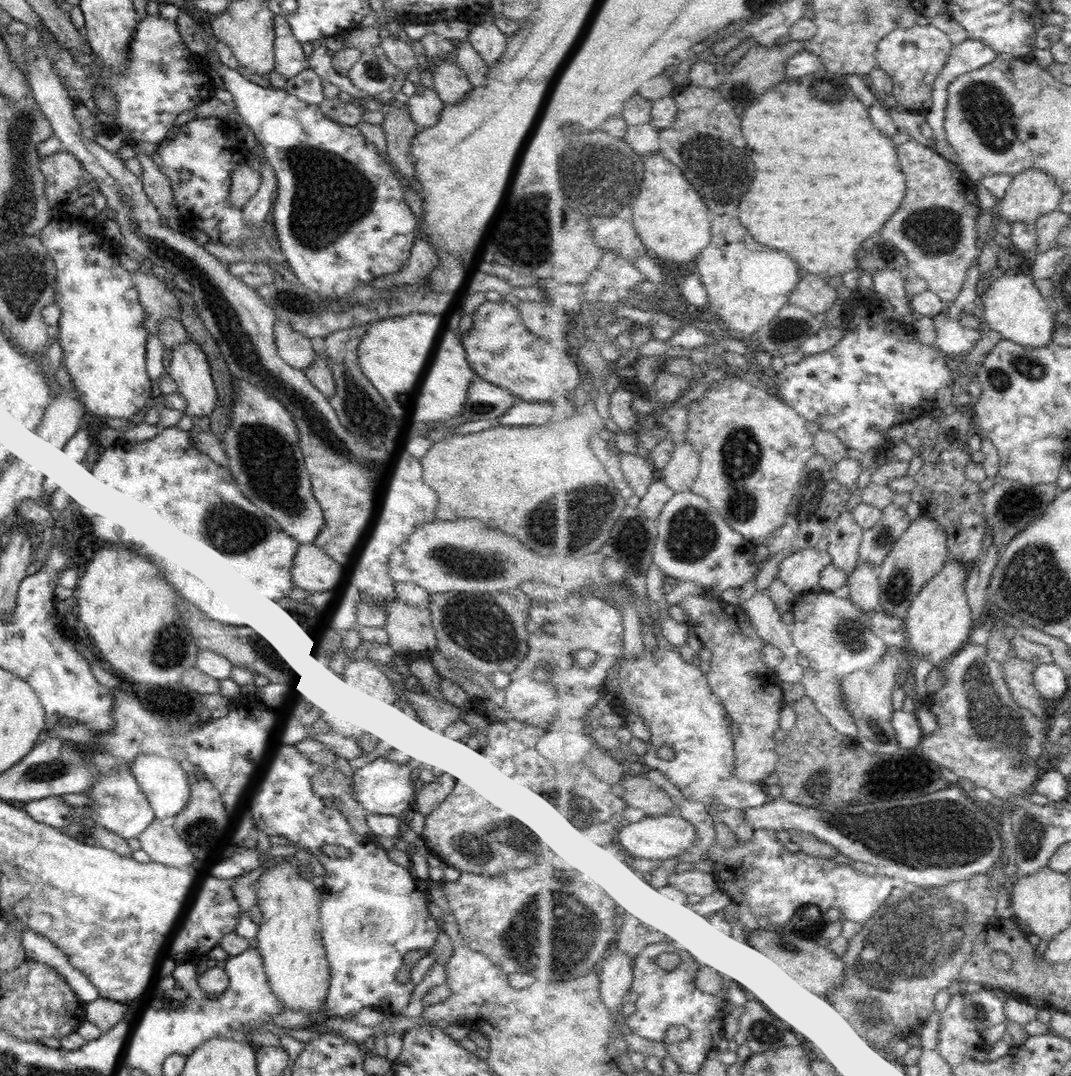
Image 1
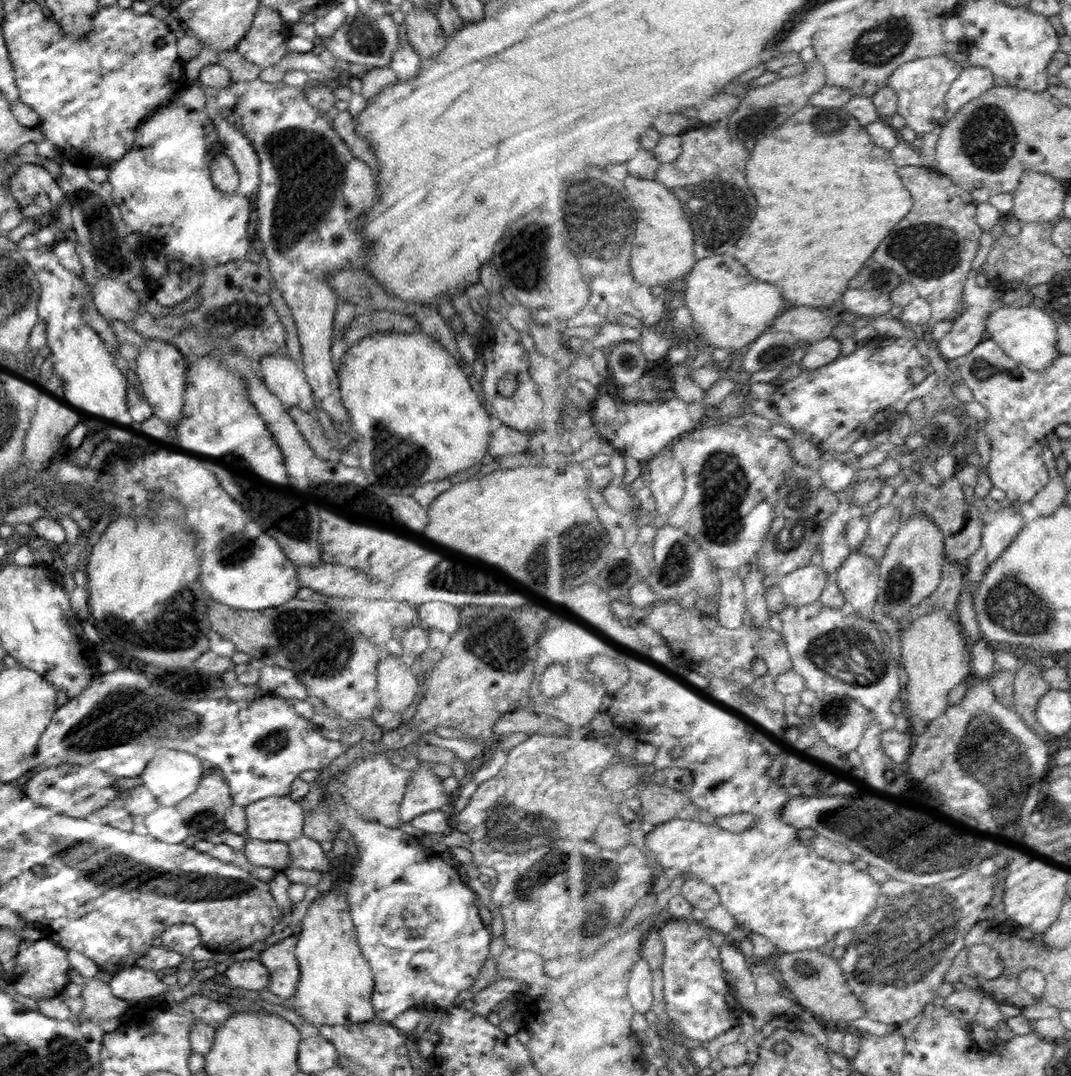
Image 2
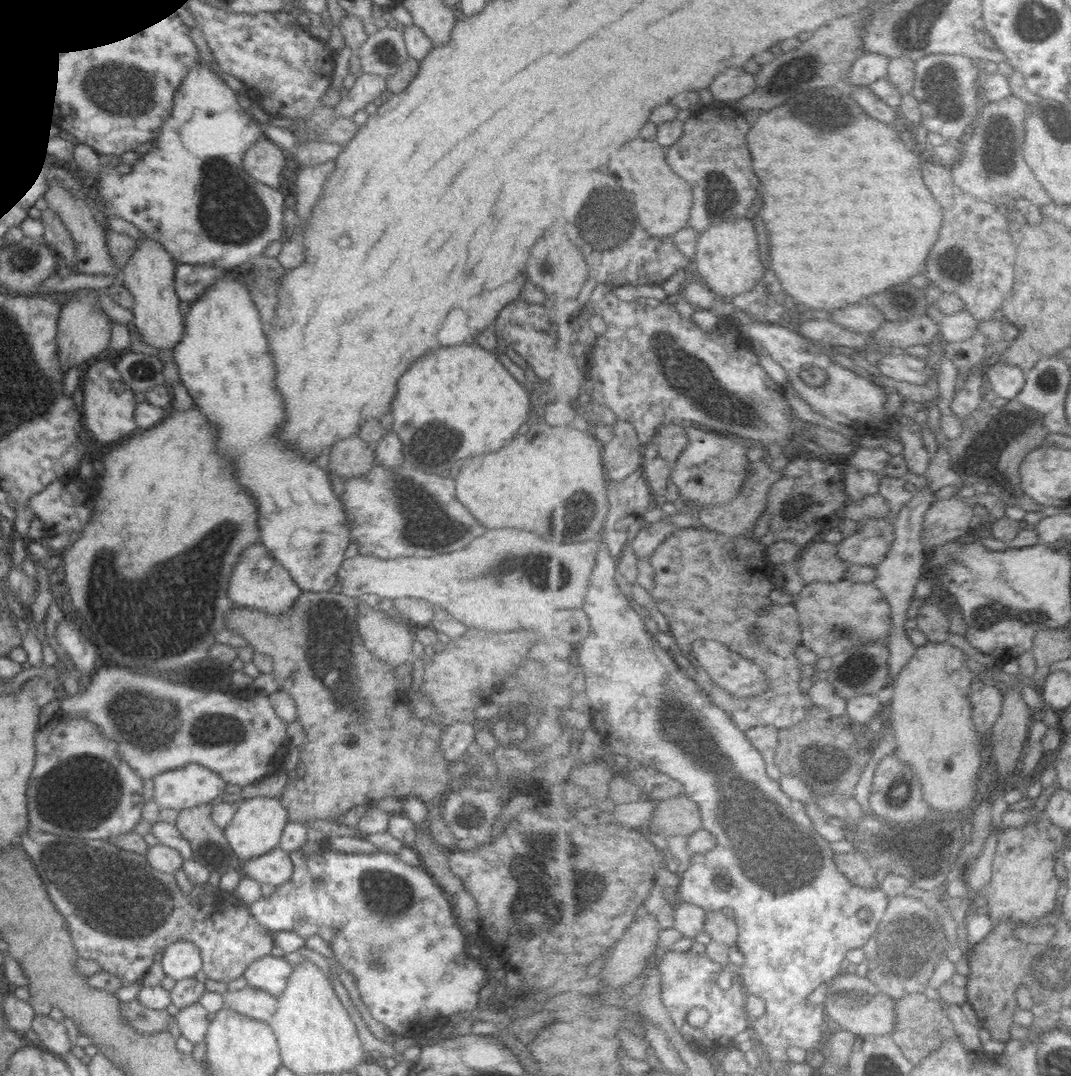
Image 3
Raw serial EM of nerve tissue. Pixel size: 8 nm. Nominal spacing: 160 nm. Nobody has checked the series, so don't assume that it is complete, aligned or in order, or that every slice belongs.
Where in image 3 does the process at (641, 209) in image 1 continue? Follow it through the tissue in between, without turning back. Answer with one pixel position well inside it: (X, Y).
(663, 199)

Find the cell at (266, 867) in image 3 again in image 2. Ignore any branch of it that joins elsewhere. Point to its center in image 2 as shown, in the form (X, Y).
(261, 854)

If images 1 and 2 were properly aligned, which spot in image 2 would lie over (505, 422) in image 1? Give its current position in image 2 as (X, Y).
(502, 466)

